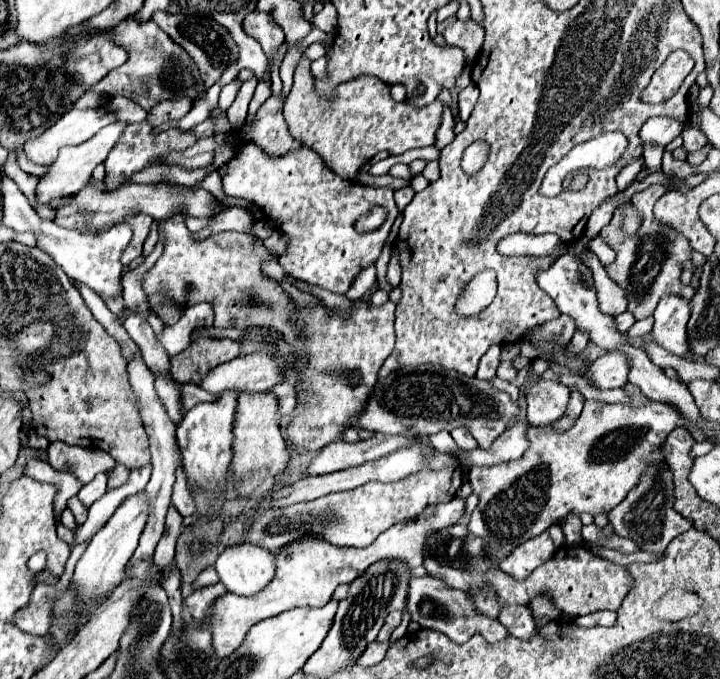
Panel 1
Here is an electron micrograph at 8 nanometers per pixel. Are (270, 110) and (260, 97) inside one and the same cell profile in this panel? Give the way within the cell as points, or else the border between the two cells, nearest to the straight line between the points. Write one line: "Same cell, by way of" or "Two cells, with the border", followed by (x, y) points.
Two cells, with the border (244, 125), (251, 125), (251, 121), (255, 119), (259, 107), (272, 96)

